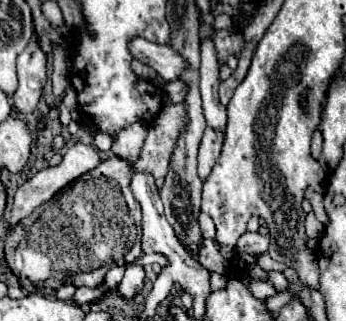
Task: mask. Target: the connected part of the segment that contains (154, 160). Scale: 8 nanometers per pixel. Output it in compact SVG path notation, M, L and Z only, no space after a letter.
M183 103L163 107L163 113L155 117L148 126L148 136L141 150L141 169L153 173L159 183L163 181L171 149L179 135L179 129L185 123L185 107Z

